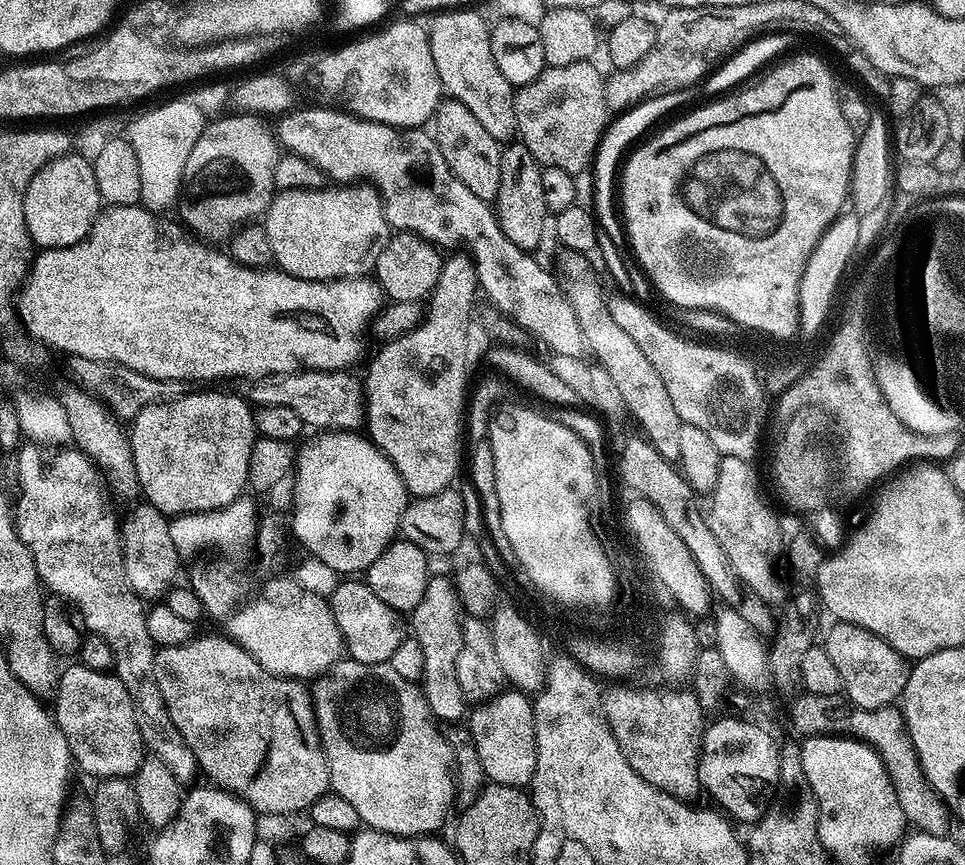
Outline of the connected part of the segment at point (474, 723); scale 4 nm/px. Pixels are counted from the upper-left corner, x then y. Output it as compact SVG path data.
M505 690L490 699L477 703L467 717L470 742L478 750L482 770L489 781L502 786L527 789L536 769L536 731L534 704L525 693Z

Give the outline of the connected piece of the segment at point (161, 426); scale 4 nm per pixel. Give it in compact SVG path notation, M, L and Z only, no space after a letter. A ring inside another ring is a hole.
M193 390L165 404L143 408L130 424L130 439L134 466L143 499L169 518L187 516L196 512L217 512L241 499L248 488L250 450L258 439L253 409L239 394L227 396L224 392Z

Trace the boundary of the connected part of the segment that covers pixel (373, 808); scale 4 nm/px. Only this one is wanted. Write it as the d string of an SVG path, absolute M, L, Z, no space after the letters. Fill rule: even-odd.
M341 658L314 680L310 691L312 693L312 709L316 712L316 729L320 731L320 742L324 745L324 757L328 760L328 779L331 791L337 792L346 802L351 802L354 810L358 810L361 825L373 828L375 832L385 832L395 836L427 836L439 833L448 811L454 808L454 761L452 759L453 745L444 741L439 732L438 721L433 716L430 706L424 697L424 689L419 683L401 678L392 668L391 663L367 664L351 658Z

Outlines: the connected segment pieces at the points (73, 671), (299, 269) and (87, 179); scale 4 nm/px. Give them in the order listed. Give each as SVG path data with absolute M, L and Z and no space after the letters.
M79 662L73 663L73 668L65 667L60 674L60 684L56 687L54 693L54 701L56 700L56 708L54 707L54 715L56 724L62 730L62 734L66 738L66 742L72 751L72 758L77 769L80 768L84 772L89 772L95 778L107 778L109 776L127 776L135 777L138 766L146 759L146 745L142 742L142 734L138 734L138 722L134 718L134 702L130 702L130 694L126 694L126 686L122 686L122 682L108 670L99 672L98 670L90 670L85 664Z
M325 186L310 191L277 191L262 217L262 227L266 238L270 238L270 250L274 250L275 267L303 280L355 280L358 276L368 276L376 267L378 254L382 254L390 239L380 195L371 186Z
M69 154L52 160L26 186L24 195L24 221L32 235L33 245L41 249L74 246L79 240L86 240L92 224L102 211L98 194L98 182L94 182L91 159Z

